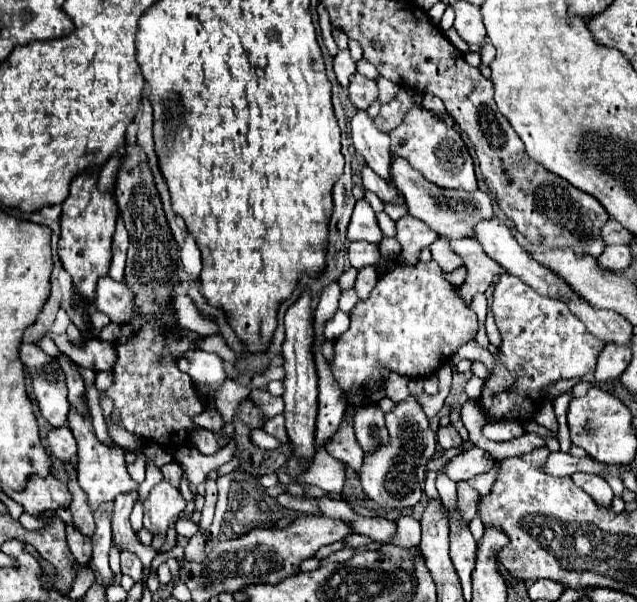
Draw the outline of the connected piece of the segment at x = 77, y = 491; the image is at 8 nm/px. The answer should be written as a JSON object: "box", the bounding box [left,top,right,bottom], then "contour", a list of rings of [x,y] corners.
{"box":[68,463,95,537],"contour":[[[68,463],[68,471],[70,471],[70,483],[68,489],[72,494],[72,502],[69,506],[75,527],[88,537],[92,537],[95,532],[94,515],[88,504],[88,499],[77,482],[77,474],[72,469],[72,463]]]}

